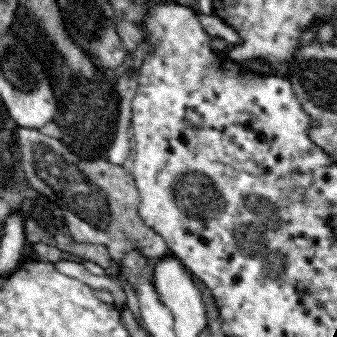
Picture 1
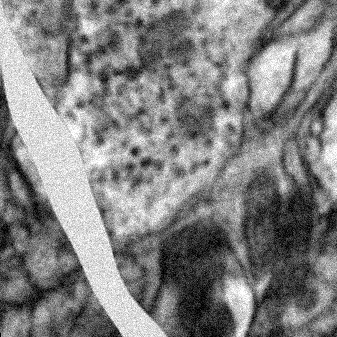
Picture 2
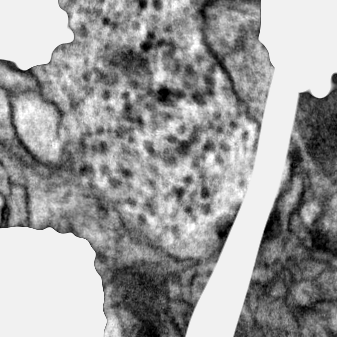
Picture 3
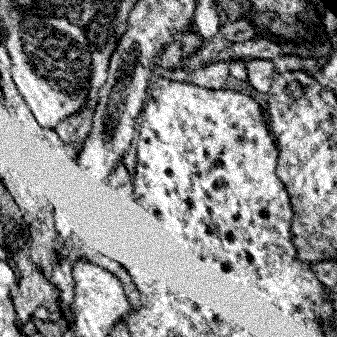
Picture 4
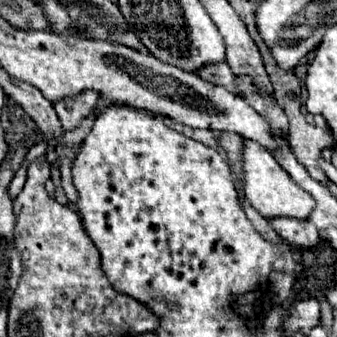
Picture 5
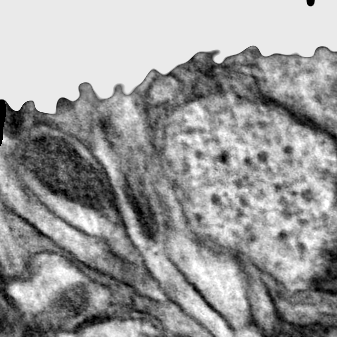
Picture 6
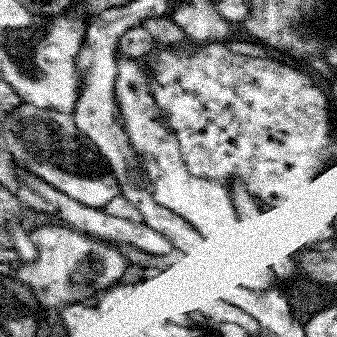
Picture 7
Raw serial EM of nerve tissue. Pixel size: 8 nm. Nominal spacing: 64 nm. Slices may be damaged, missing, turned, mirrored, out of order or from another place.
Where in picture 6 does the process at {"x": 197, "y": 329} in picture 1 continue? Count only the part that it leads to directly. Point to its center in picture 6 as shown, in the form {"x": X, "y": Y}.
{"x": 219, "y": 278}

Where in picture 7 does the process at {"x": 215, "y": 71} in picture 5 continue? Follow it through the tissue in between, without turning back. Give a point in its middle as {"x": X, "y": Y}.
{"x": 118, "y": 208}

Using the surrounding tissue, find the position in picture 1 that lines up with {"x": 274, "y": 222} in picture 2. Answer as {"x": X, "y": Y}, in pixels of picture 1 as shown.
{"x": 63, "y": 197}

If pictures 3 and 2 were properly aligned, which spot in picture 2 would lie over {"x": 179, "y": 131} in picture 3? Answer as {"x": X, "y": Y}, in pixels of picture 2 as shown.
{"x": 133, "y": 103}

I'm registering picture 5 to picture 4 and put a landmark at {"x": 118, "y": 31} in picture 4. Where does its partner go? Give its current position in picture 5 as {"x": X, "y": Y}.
{"x": 104, "y": 39}

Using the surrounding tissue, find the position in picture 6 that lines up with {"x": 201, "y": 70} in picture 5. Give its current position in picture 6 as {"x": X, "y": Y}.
{"x": 111, "y": 211}

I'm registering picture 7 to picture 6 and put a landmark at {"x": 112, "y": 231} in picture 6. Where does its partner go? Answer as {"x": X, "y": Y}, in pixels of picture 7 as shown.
{"x": 105, "y": 193}

